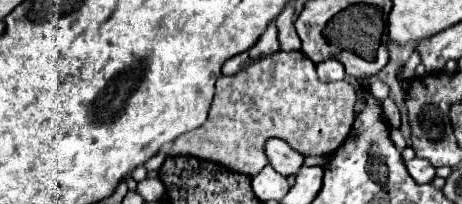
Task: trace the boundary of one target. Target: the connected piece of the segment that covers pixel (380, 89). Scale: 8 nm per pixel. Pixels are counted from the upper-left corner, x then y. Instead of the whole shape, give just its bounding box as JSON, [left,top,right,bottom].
[370,80,388,102]

